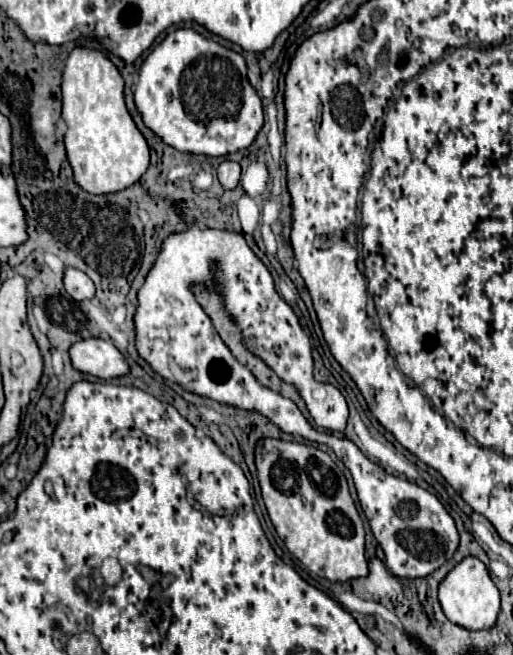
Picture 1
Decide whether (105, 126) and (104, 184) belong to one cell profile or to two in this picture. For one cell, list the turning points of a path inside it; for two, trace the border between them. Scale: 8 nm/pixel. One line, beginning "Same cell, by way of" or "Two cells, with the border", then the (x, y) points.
Same cell, by way of (100, 177)

